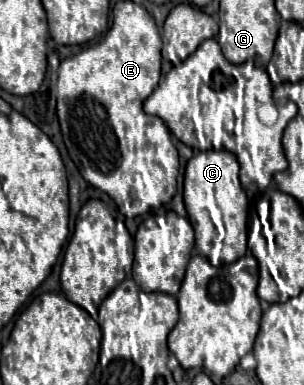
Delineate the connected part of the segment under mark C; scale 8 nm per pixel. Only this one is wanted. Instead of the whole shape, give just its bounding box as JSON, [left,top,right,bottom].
[183,151,248,267]

